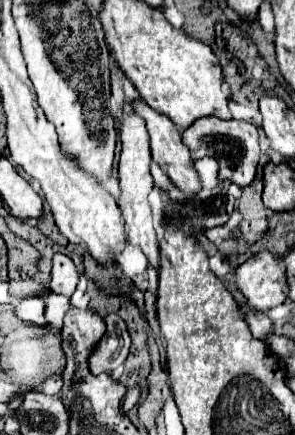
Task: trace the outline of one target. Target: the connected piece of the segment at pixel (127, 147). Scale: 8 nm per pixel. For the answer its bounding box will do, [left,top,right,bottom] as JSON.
[118,100,158,268]

